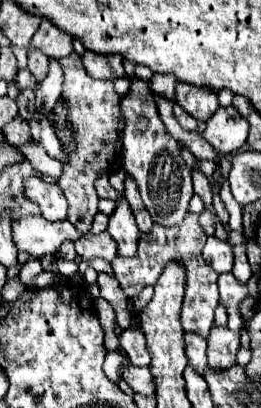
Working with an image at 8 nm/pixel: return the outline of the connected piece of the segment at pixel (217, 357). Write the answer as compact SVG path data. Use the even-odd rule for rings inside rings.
M214 325L208 337L208 367L210 369L228 369L236 363L236 351L240 347L240 337L228 327Z

